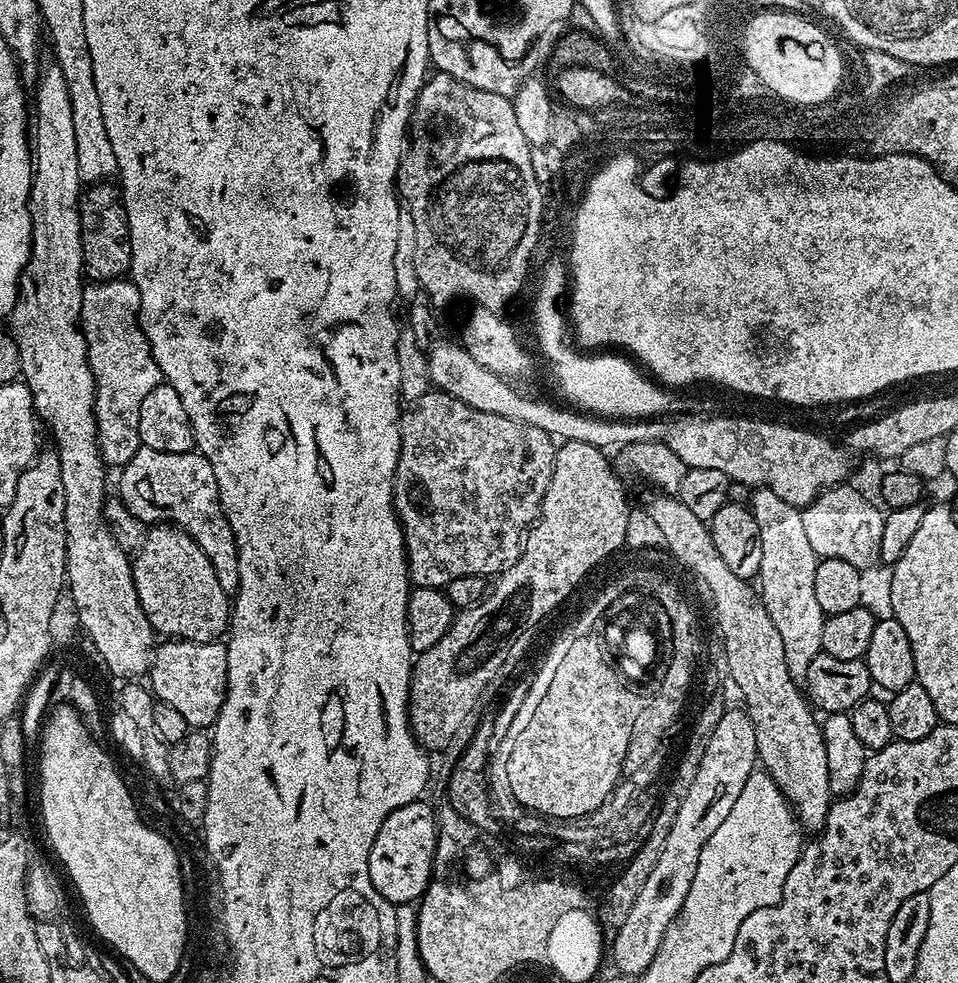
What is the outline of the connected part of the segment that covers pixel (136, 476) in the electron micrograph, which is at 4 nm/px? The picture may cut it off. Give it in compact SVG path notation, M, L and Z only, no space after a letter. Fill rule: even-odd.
M141 446L121 472L124 473L120 476L118 497L131 514L148 526L167 522L181 528L202 546L206 558L210 558L222 590L226 594L235 593L238 586L236 539L220 505L220 487L207 458L195 450L168 453Z

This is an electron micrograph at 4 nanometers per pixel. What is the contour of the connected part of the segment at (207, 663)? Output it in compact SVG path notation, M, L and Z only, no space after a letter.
M165 639L153 651L151 676L150 691L159 703L179 710L189 729L211 729L222 710L228 689L227 647L216 640Z

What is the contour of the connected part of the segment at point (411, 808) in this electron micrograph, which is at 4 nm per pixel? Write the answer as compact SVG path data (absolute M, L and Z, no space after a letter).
M423 799L410 802L398 810L394 810L382 822L382 830L378 830L378 838L374 838L374 846L370 846L370 882L374 882L374 890L382 894L394 905L412 904L419 901L433 879L434 861L437 842L437 809L424 804Z

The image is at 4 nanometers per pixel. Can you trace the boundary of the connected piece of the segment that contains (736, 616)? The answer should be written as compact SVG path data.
M656 494L652 501L647 501L646 507L647 515L660 524L676 555L696 568L712 585L728 644L730 668L734 674L732 683L744 699L742 707L750 722L754 722L759 763L791 804L801 829L805 833L812 832L808 834L819 833L834 799L830 790L830 770L826 770L824 729L801 685L792 680L790 670L786 670L782 638L774 622L770 622L770 614L766 614L759 591L727 568L722 554L718 554L714 546L709 525L686 510L679 498Z

